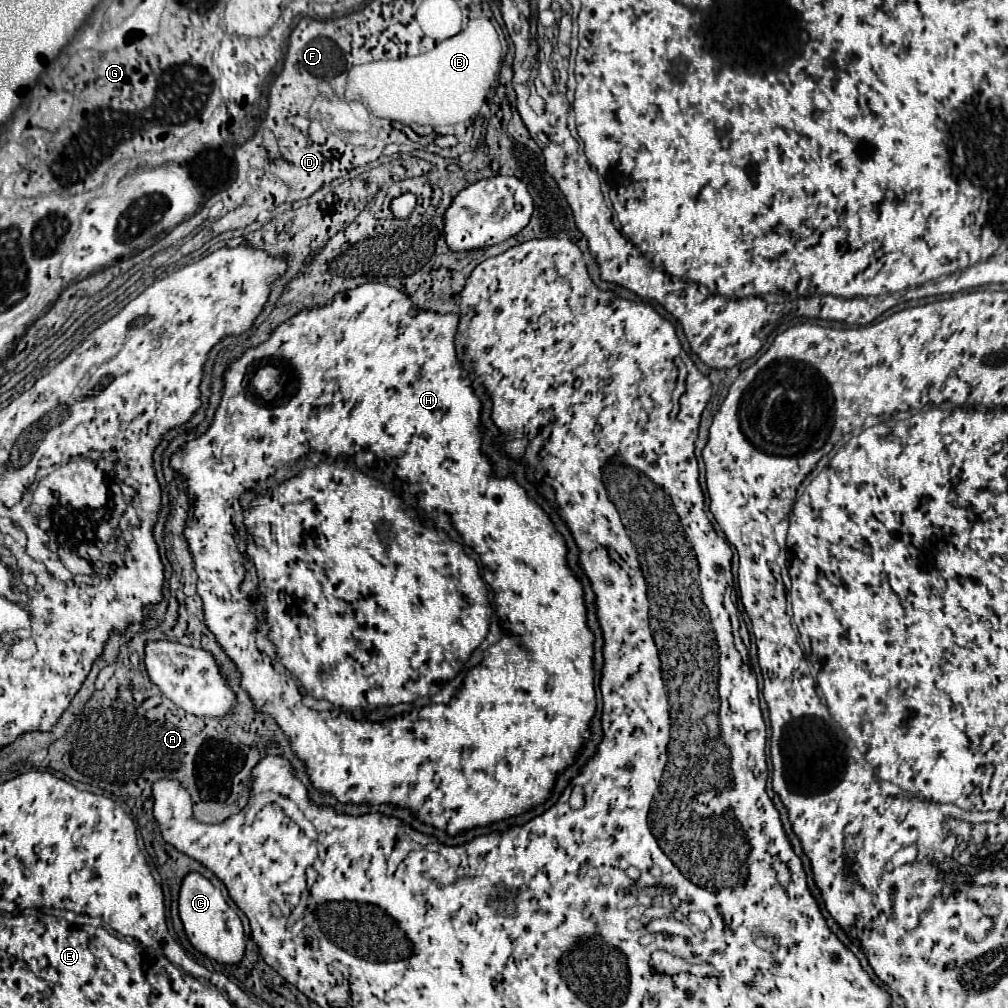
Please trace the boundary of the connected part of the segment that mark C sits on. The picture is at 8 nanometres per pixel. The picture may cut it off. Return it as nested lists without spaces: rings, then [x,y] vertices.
[[[189,873],[181,885],[179,893],[179,915],[187,933],[187,939],[191,945],[207,955],[209,959],[215,959],[217,963],[239,963],[245,953],[245,941],[243,941],[243,925],[237,913],[231,913],[231,907],[223,899],[221,891],[203,875]]]

